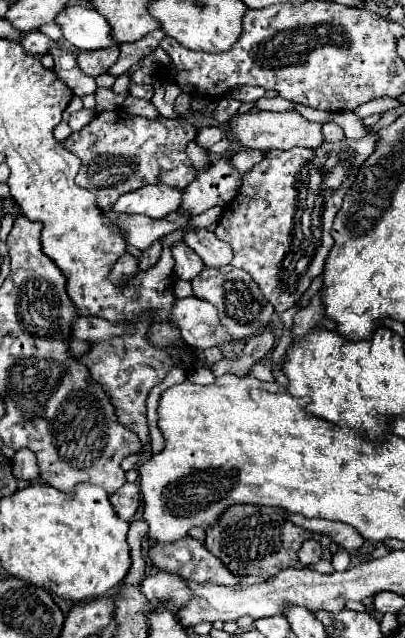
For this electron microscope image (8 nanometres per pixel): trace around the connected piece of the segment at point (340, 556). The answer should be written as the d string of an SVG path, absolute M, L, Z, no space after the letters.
M346 551L334 553L334 557L332 557L332 567L334 567L334 571L346 571L348 565L350 565L350 555L348 555Z

